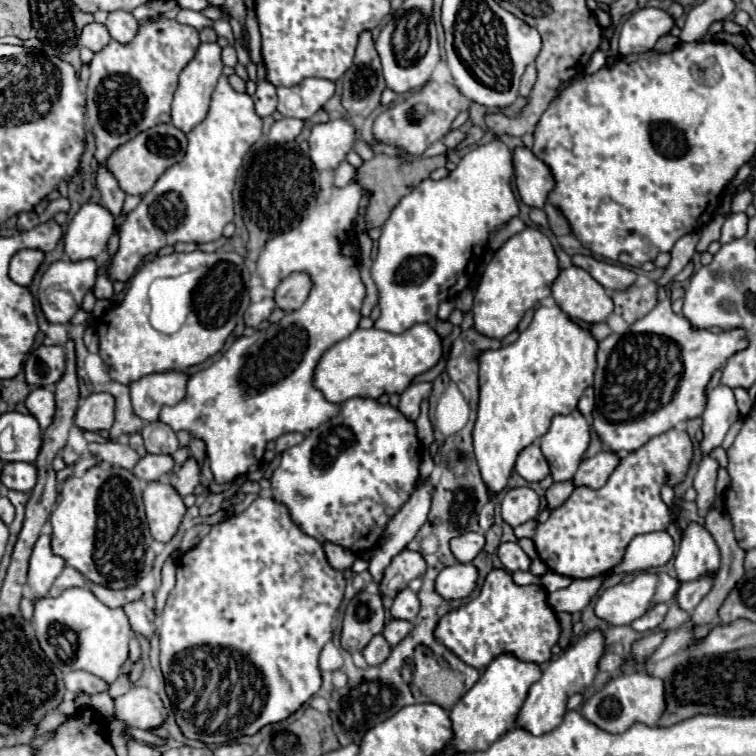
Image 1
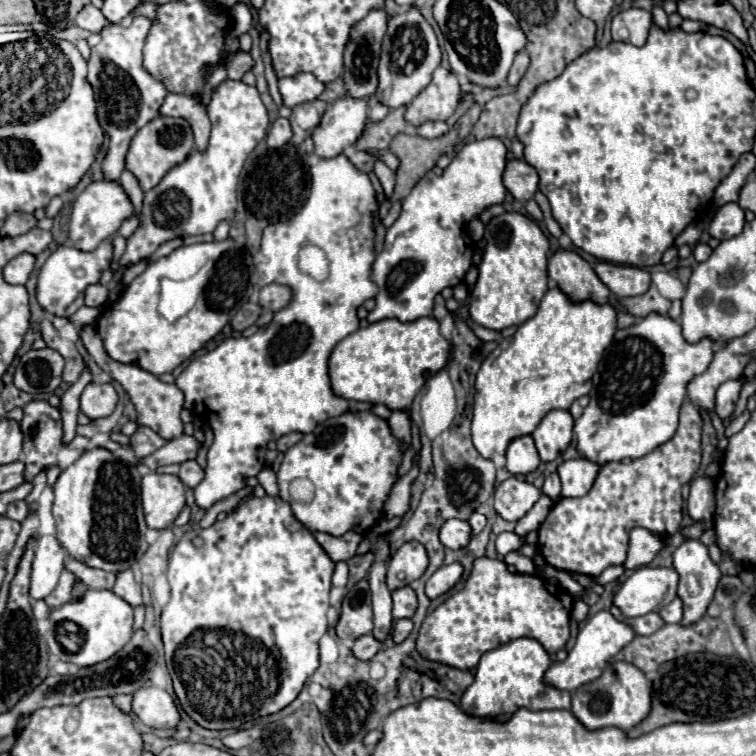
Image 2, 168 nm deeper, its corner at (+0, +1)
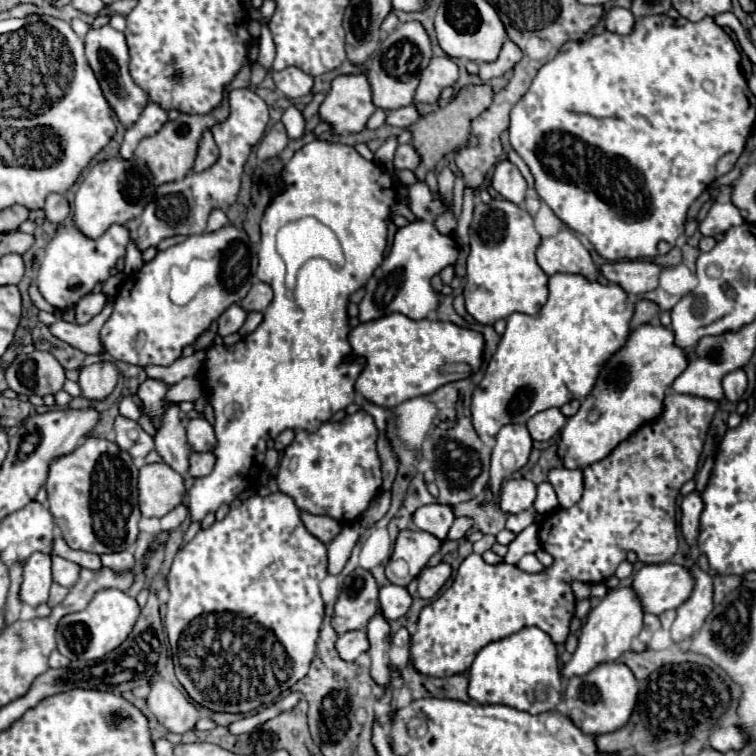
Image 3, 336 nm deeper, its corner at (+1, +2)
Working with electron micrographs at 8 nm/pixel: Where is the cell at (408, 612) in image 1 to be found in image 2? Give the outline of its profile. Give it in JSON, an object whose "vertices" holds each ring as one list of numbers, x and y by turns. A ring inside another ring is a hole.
{"vertices":[[404,586,400,590,394,590,392,592,392,602,394,602,394,608,392,608,392,616,396,620,400,618,412,618,416,608,418,608,418,602,416,602,416,594,410,586]]}

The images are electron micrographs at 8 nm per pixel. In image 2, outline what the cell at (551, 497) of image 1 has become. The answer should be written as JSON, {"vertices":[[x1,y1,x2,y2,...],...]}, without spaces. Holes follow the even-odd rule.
{"vertices":[[546,494,540,496,540,500,534,504,534,508,528,512,528,516,524,516,524,520,518,520,516,522,516,532,520,536,532,532,532,530,538,530,538,526,544,522,544,518,548,516,550,508,554,506,554,500]]}

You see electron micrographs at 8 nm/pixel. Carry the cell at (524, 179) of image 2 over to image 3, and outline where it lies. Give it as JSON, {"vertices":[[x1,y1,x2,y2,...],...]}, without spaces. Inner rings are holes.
{"vertices":[[501,161,497,163,493,177,491,177,491,187,507,201,511,203,523,203,525,191,527,191,527,181,519,173,519,169,511,161]]}

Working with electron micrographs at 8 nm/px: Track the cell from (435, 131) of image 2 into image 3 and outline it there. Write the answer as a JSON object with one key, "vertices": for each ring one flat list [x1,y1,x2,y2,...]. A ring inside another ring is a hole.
{"vertices":[[407,105,407,107,401,107,401,109,395,109,387,115,387,123,393,125,393,127,409,127,413,125,415,121,419,119,419,113,415,109,415,105]]}

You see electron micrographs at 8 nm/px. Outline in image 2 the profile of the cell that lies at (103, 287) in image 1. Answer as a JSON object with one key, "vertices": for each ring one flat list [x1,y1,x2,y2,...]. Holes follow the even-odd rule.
{"vertices":[[90,284,86,288,86,306,102,306,108,298,108,288,102,284]]}

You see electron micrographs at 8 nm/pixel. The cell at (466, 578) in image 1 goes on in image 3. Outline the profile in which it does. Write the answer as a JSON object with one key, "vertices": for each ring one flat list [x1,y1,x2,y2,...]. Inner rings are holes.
{"vertices":[[443,561,435,567,425,567,417,577,419,597,421,599,433,599,449,577,451,577,451,565,443,563]]}

